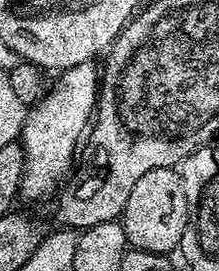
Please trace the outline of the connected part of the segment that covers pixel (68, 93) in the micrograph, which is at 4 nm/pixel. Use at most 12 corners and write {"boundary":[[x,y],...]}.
{"boundary":[[95,61],[63,71],[31,107],[20,198],[51,199],[96,113]]}

